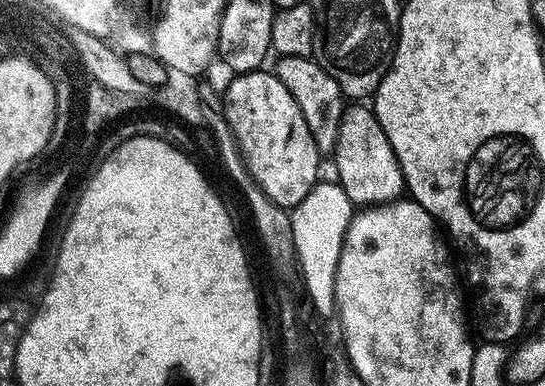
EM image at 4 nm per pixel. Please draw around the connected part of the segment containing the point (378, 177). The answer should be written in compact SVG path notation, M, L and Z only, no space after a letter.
M351 104L344 109L337 128L334 158L334 177L345 196L349 196L356 207L366 208L379 206L382 202L394 202L404 193L403 173L397 164L397 156L389 144L389 136L381 132L381 124L370 105Z

